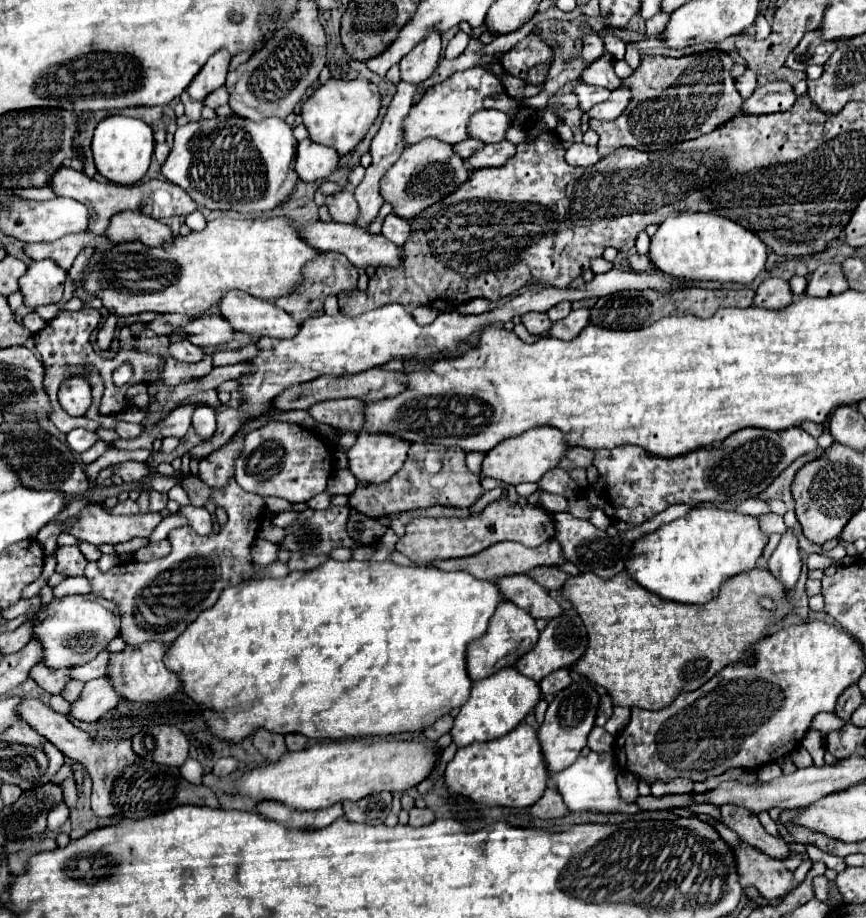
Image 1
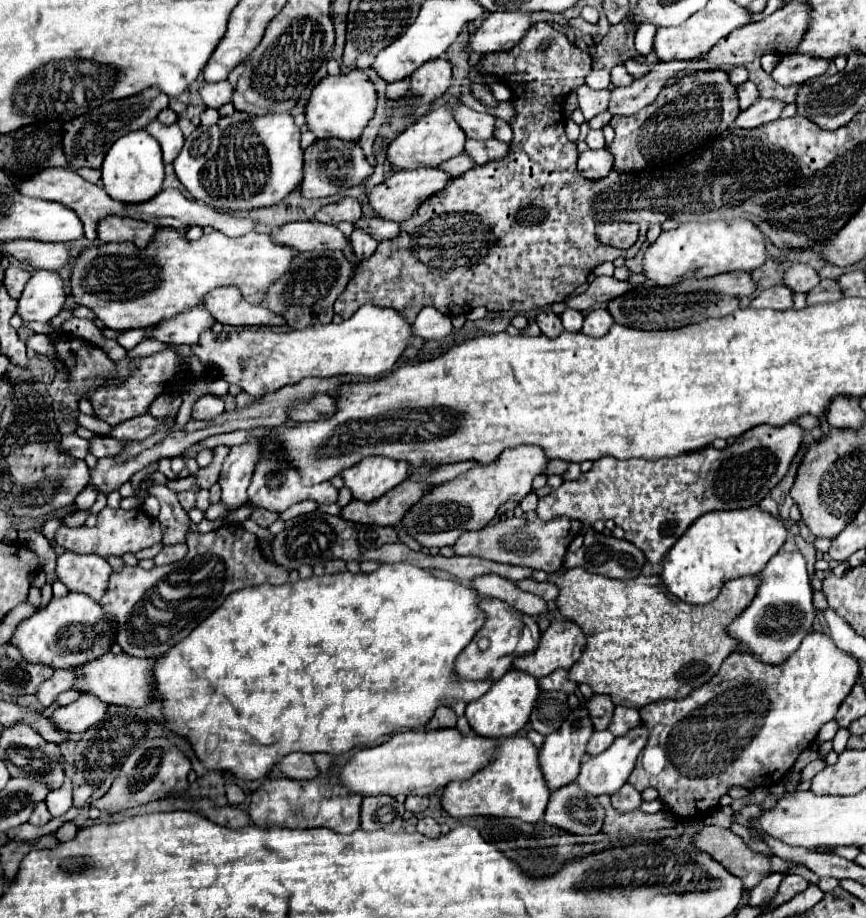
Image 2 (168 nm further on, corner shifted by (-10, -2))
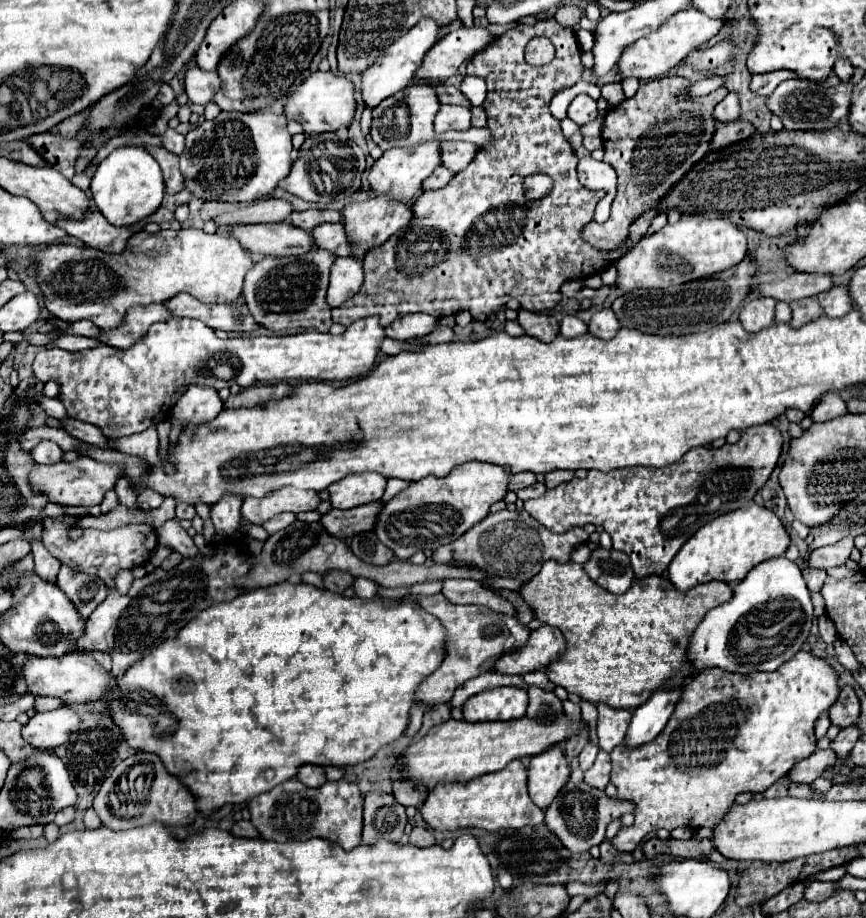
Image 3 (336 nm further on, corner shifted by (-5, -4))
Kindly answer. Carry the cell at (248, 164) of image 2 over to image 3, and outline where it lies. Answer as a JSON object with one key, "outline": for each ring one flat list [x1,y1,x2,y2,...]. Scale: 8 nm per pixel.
{"outline":[[222,111,216,119,200,123,186,135,186,147,180,153,180,171,184,175,184,187,194,197,206,201,230,201,252,203,268,197,278,183,288,177,292,167,292,135,286,129,286,117,278,113,230,113]]}

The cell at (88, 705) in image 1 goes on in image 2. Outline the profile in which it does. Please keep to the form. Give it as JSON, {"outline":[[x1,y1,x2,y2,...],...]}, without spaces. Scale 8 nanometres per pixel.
{"outline":[[81,695,77,701,65,707,57,707,51,721,63,733,83,733,99,719,103,719,107,705,93,695]]}

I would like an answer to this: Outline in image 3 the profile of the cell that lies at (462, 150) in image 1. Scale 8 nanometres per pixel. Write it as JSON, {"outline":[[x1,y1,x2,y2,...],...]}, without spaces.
{"outline":[[440,165,424,183,422,183,422,187,426,189,426,191,430,191,430,189,438,189,438,187,444,187,444,185,448,185,450,183,450,179,454,177,454,173,450,171,450,169,446,169,444,165]]}

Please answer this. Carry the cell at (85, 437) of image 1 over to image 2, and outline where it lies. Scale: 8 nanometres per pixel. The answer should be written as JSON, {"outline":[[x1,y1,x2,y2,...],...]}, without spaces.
{"outline":[[63,435,63,439,59,441,59,451,67,451,69,455,75,455,79,459,83,459,89,451,89,441,73,435]]}

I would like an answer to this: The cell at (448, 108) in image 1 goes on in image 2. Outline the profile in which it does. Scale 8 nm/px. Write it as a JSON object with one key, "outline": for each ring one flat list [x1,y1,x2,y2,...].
{"outline":[[449,99,447,103,443,103,441,107,433,109,431,113,427,113,415,127,409,127,403,135,397,135,389,149,387,149,387,161,391,163,393,171,405,171,411,167,439,167,441,163,445,163,447,159,461,155,463,153,463,145,465,145,465,133,463,129,455,123,451,107,461,103,459,99]]}

